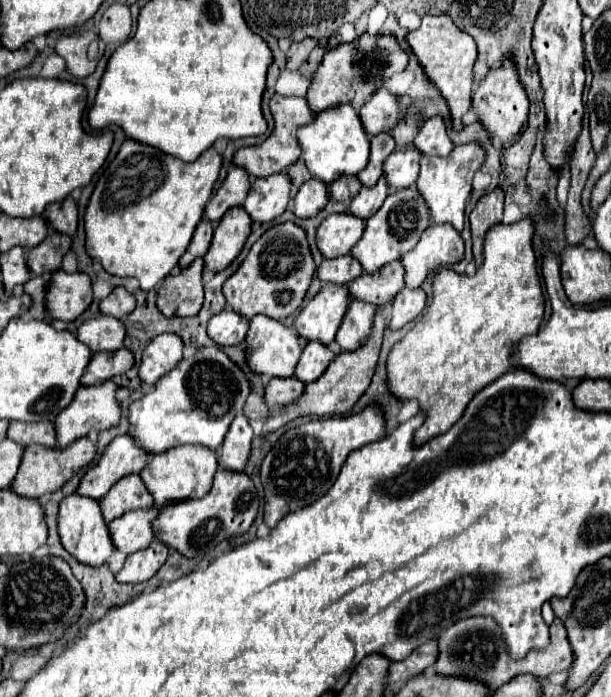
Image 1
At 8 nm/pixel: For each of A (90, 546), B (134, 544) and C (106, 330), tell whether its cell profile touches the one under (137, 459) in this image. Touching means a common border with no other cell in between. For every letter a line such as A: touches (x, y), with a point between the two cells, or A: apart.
A: touches (88, 496)
B: apart
C: apart

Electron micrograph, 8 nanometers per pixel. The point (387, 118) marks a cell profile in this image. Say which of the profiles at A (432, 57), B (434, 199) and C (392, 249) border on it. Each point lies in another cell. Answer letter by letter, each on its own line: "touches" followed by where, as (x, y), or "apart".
A: apart
B: apart
C: apart

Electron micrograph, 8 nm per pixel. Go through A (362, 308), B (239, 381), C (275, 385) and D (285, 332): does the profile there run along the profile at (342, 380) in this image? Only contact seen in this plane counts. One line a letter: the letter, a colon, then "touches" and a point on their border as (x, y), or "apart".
A: touches (367, 335)
B: apart
C: touches (300, 398)
D: apart

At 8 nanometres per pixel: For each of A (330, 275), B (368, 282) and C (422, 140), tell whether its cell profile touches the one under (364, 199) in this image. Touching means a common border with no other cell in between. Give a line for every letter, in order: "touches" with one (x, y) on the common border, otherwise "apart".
A: apart
B: apart
C: apart

